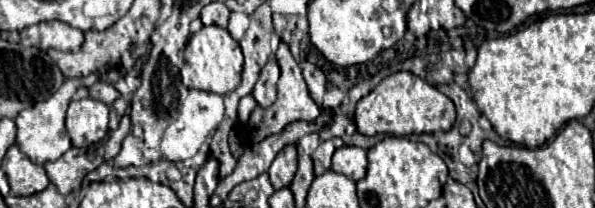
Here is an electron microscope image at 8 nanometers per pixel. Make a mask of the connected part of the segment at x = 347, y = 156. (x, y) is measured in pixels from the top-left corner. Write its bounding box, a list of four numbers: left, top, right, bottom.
[332,146,368,182]

